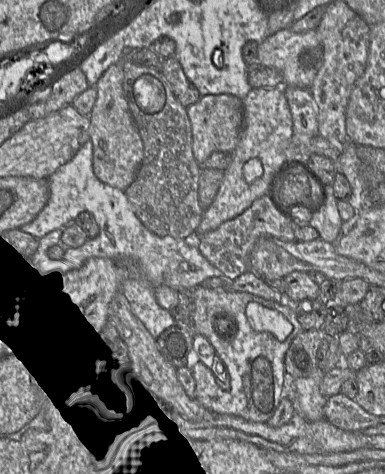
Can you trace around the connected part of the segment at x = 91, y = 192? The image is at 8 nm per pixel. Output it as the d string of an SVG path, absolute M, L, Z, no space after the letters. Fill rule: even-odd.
M88 140L66 164L59 167L48 178L49 200L37 217L25 225L22 230L37 239L74 221L84 211L90 212L97 220L97 231L91 241L77 248L63 246L65 262L62 267L52 267L70 275L80 270L84 264L96 258L108 258L116 261L130 262L132 269L137 268L139 276L129 278L121 285L120 292L126 298L132 314L145 326L156 339L171 327L175 320L171 313L161 308L155 298L155 288L166 285L179 291L191 291L209 278L224 276L221 271L210 264L192 240L160 237L151 233L136 216L124 191L100 182L93 172L93 146Z

